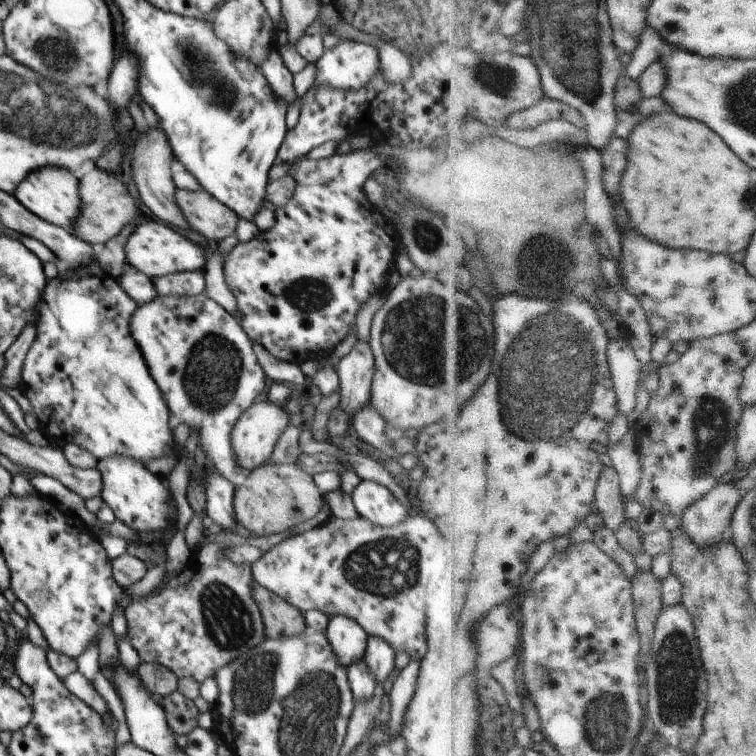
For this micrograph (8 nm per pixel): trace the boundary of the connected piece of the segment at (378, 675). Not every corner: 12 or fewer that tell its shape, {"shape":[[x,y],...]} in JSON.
{"shape":[[368,636],[364,662],[388,688],[396,674],[394,650]]}

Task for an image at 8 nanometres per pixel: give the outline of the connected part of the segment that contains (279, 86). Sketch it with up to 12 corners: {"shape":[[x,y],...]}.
{"shape":[[277,50],[268,54],[259,69],[272,90],[287,106],[298,96],[293,74]]}

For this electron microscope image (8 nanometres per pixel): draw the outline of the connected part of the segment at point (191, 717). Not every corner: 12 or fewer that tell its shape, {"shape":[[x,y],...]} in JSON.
{"shape":[[178,691],[157,698],[174,734],[198,726],[200,712]]}

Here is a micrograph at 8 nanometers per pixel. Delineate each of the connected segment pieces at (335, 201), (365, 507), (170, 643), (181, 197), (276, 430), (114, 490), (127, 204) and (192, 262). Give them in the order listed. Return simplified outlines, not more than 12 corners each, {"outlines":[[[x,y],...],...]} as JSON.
{"outlines":[[[375,149],[299,159],[223,273],[251,342],[331,358],[401,239]],[[361,480],[351,496],[359,516],[376,526],[408,515],[386,487]],[[210,542],[125,609],[142,663],[202,683],[265,639],[250,564]],[[204,189],[174,196],[190,228],[213,244],[238,216]],[[264,400],[247,408],[231,432],[248,474],[269,462],[289,413]],[[140,460],[97,461],[101,497],[138,532],[175,526],[164,479]],[[96,167],[79,180],[69,230],[95,249],[141,209],[127,183]],[[151,219],[135,226],[126,260],[146,276],[202,271],[200,244]]]}

